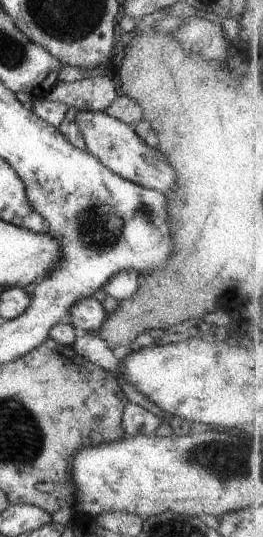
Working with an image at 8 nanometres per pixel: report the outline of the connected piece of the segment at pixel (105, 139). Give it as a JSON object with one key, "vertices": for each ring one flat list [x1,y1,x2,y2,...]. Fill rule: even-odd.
{"vertices":[[80,110,73,120,81,131,86,144,86,151,90,152,102,165,105,165,116,175,138,184,139,186,165,194,176,185,175,169,156,148,146,145,145,141,126,125,106,112]]}

